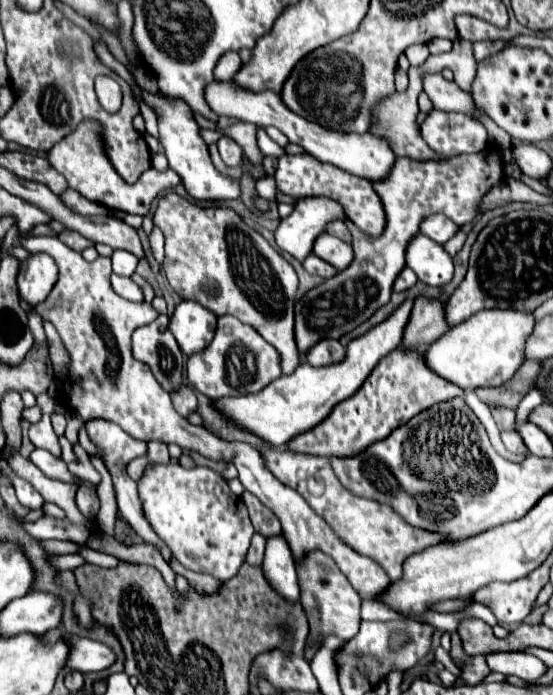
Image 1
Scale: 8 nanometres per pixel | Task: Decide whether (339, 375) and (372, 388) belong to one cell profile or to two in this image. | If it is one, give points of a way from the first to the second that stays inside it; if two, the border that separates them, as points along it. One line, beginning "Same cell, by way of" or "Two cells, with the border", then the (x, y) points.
Two cells, with the border (329, 414), (336, 404), (343, 402), (346, 398), (350, 398), (374, 371), (378, 362), (390, 353)

